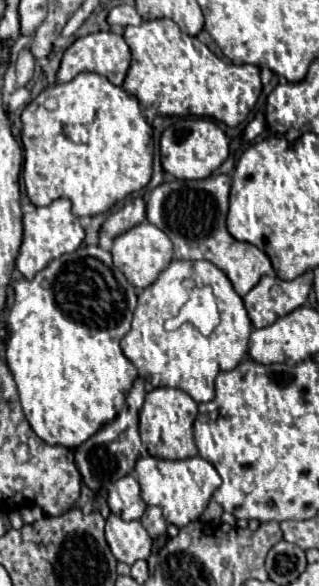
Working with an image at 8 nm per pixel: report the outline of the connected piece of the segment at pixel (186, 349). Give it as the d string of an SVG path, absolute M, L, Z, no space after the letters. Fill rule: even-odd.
M171 260L157 280L143 288L139 294L139 304L133 314L133 326L121 340L123 354L137 366L139 376L151 382L153 386L171 386L187 392L195 402L211 402L215 396L215 376L221 370L233 370L243 356L247 354L249 334L253 324L247 316L243 298L231 286L231 280L219 270L213 262L197 260L183 262ZM193 278L197 284L209 284L217 298L221 324L213 330L211 336L203 336L195 326L183 324L181 328L167 332L163 324L177 316L177 300L185 300L183 280Z

